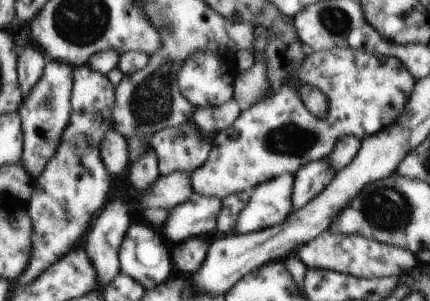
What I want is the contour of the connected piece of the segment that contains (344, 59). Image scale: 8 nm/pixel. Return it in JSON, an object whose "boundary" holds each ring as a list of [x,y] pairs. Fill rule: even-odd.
{"boundary":[[[355,45],[315,51],[307,55],[298,67],[292,69],[292,76],[286,79],[284,85],[274,95],[253,106],[243,108],[231,126],[216,134],[207,160],[190,174],[192,189],[204,197],[224,199],[235,193],[250,192],[258,184],[279,175],[294,175],[307,163],[327,158],[341,137],[353,135],[362,141],[387,129],[405,108],[414,86],[412,74],[397,57],[377,55]],[[299,85],[313,85],[328,98],[329,108],[324,119],[307,110],[296,91]]]}

